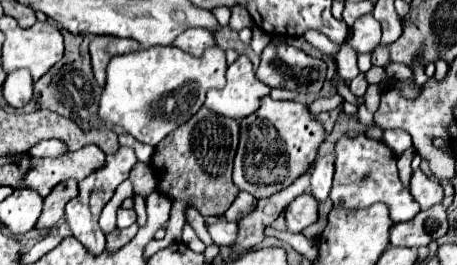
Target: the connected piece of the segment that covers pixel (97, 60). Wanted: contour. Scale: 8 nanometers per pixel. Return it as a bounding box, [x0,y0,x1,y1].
[90,35,140,87]

